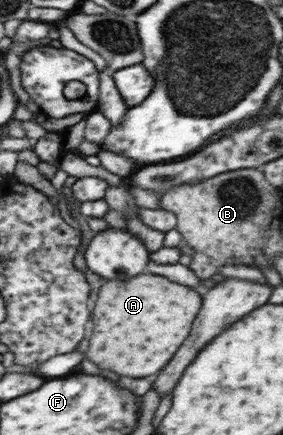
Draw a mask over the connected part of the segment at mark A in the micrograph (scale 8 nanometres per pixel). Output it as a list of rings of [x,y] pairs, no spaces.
[[[136,275],[126,281],[108,281],[98,291],[94,305],[94,329],[84,357],[100,369],[118,375],[148,377],[174,355],[186,339],[192,319],[200,309],[200,295],[160,275]]]

